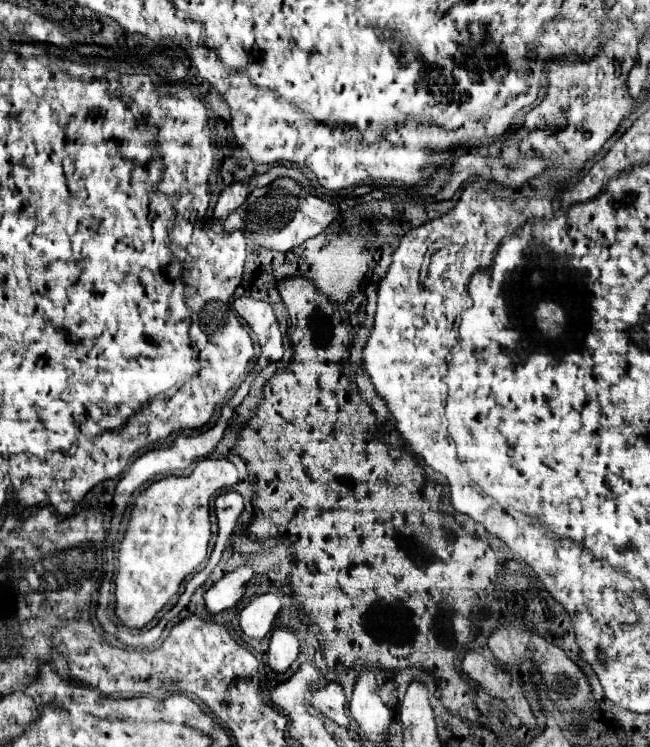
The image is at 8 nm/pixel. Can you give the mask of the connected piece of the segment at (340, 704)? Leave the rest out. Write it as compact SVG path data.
M328 682L324 688L314 690L310 702L326 718L334 720L340 726L348 726L350 718L348 718L348 710L346 710L346 696L338 682Z

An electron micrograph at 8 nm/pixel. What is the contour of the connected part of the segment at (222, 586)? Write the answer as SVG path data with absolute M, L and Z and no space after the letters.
M240 566L234 572L222 576L216 584L212 584L208 588L208 592L204 594L208 612L218 614L222 610L232 608L244 596L246 582L252 578L252 574L254 574L254 570L250 566Z

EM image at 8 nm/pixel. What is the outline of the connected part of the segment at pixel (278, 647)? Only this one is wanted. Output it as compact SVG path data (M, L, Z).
M276 626L270 634L270 648L268 648L268 664L276 672L284 672L292 666L298 658L300 640L298 634L290 628Z

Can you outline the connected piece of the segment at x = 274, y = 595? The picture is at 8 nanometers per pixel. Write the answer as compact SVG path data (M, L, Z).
M272 586L266 594L250 600L242 612L240 612L240 628L250 638L264 638L276 620L276 614L280 612L282 596L276 586Z

